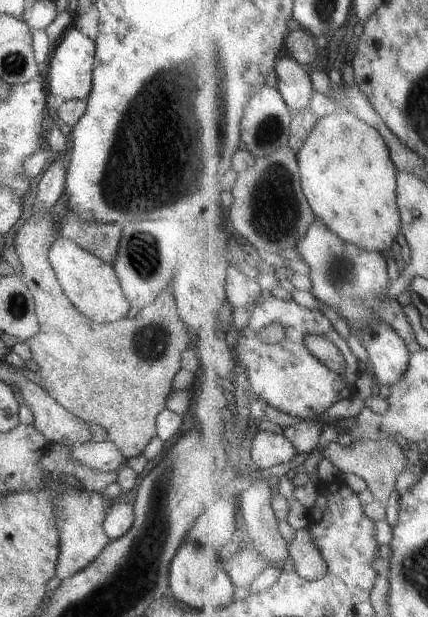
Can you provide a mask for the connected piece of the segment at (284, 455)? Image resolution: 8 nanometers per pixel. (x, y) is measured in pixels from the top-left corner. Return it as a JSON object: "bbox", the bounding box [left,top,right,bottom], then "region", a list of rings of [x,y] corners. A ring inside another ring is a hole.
{"bbox":[244,431,297,468],"region":[[[258,431],[251,442],[250,455],[244,461],[258,468],[289,463],[297,455],[294,445],[282,434]]]}

